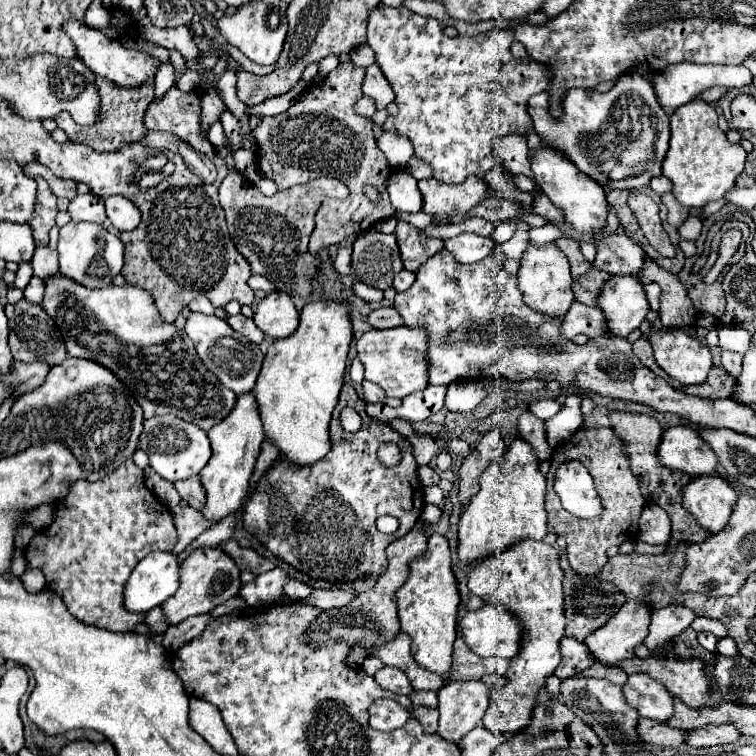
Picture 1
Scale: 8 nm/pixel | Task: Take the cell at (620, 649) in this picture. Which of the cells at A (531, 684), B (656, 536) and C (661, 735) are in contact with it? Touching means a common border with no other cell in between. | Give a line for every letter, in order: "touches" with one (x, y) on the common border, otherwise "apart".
A: apart
B: apart
C: apart

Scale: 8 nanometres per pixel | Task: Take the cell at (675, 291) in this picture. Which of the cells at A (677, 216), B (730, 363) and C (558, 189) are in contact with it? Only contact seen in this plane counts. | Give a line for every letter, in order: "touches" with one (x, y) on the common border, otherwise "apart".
A: apart
B: apart
C: apart

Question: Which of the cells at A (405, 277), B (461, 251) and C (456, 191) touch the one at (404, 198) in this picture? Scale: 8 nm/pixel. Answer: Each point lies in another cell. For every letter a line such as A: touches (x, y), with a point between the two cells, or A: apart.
A: apart
B: apart
C: touches (420, 194)

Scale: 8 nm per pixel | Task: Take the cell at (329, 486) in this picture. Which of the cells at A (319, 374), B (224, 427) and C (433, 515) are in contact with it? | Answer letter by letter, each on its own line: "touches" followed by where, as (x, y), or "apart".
A: touches (328, 434)
B: touches (245, 498)
C: touches (421, 510)

